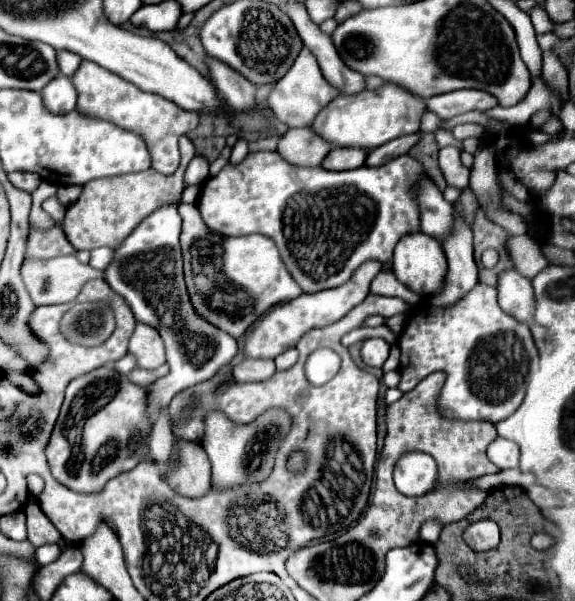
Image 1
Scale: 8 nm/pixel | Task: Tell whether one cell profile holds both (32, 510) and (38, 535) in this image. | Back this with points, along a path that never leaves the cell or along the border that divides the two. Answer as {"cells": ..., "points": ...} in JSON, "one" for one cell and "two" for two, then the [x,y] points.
{"cells":"one","points":[[42,522]]}

